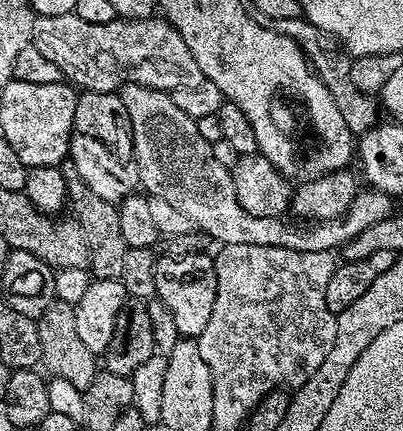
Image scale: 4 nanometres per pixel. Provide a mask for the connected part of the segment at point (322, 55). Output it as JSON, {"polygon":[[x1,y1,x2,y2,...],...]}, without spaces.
{"polygon":[[302,16,281,20,277,23,277,29,280,34,288,34,294,42,299,43,299,47,307,56,307,61,311,63,315,73,325,84,325,88,329,88,329,96,333,96,333,104,337,104,337,109,341,112,341,117,345,119,345,124,349,124,352,135,363,135,368,129,376,125,379,118,377,116,381,114,380,107,372,95,359,91,354,86,350,80,352,59,332,35,318,30,315,25]]}

